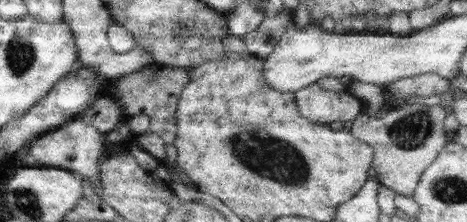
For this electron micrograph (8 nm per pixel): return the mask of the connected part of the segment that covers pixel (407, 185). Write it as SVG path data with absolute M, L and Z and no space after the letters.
M401 104L382 118L374 113L359 114L351 124L351 134L373 147L373 170L381 185L401 196L412 197L423 171L437 158L449 139L445 133L446 112L443 104Z

